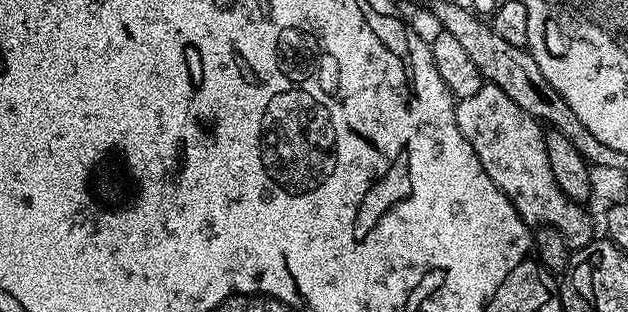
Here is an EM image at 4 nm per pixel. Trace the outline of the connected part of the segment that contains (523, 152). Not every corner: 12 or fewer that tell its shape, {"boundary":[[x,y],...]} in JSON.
{"boundary":[[483,83],[461,134],[527,225],[572,249],[591,216],[551,173],[540,121]]}

